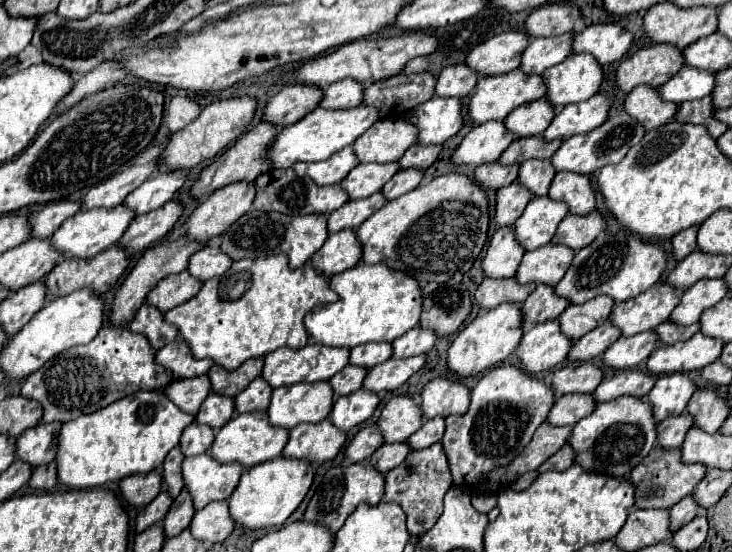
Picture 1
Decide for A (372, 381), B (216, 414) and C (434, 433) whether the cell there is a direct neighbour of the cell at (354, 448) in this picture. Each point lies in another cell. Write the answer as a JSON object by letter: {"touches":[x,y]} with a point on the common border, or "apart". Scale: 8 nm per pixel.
{"A":"apart","B":"apart","C":"apart"}

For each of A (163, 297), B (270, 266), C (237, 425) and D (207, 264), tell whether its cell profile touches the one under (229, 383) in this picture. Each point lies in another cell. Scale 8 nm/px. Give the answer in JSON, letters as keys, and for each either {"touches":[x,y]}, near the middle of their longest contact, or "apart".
{"A":"apart","B":{"touches":[237,367]},"C":"apart","D":"apart"}

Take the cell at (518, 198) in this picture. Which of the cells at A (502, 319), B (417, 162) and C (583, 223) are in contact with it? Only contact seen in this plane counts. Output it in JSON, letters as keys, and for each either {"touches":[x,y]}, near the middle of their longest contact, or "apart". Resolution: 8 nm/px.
{"A":"apart","B":"apart","C":"apart"}

